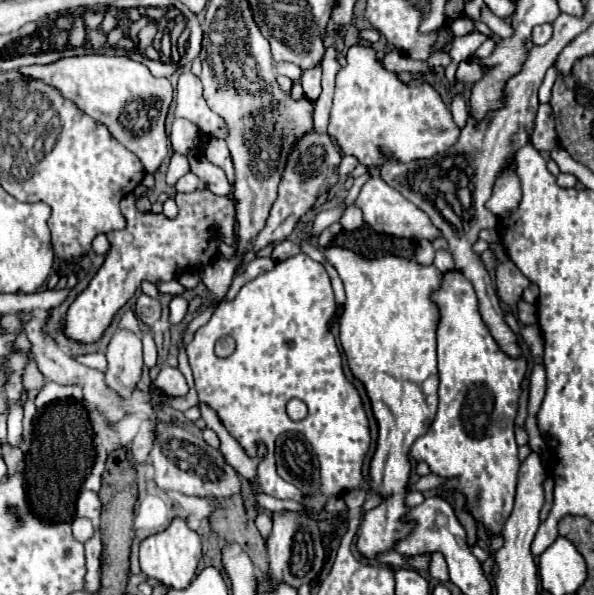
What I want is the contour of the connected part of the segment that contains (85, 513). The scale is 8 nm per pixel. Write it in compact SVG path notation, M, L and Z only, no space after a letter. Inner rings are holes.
M82 491L82 495L78 497L76 501L76 511L80 517L88 517L90 521L98 523L100 519L100 509L102 509L102 503L100 503L100 497L96 491Z

